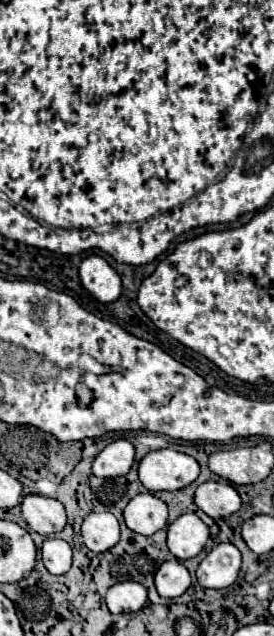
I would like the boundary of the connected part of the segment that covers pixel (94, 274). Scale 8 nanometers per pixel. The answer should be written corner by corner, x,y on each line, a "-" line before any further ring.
99,255
83,259
79,267
79,277
83,287
101,303
113,303
121,295
121,277

